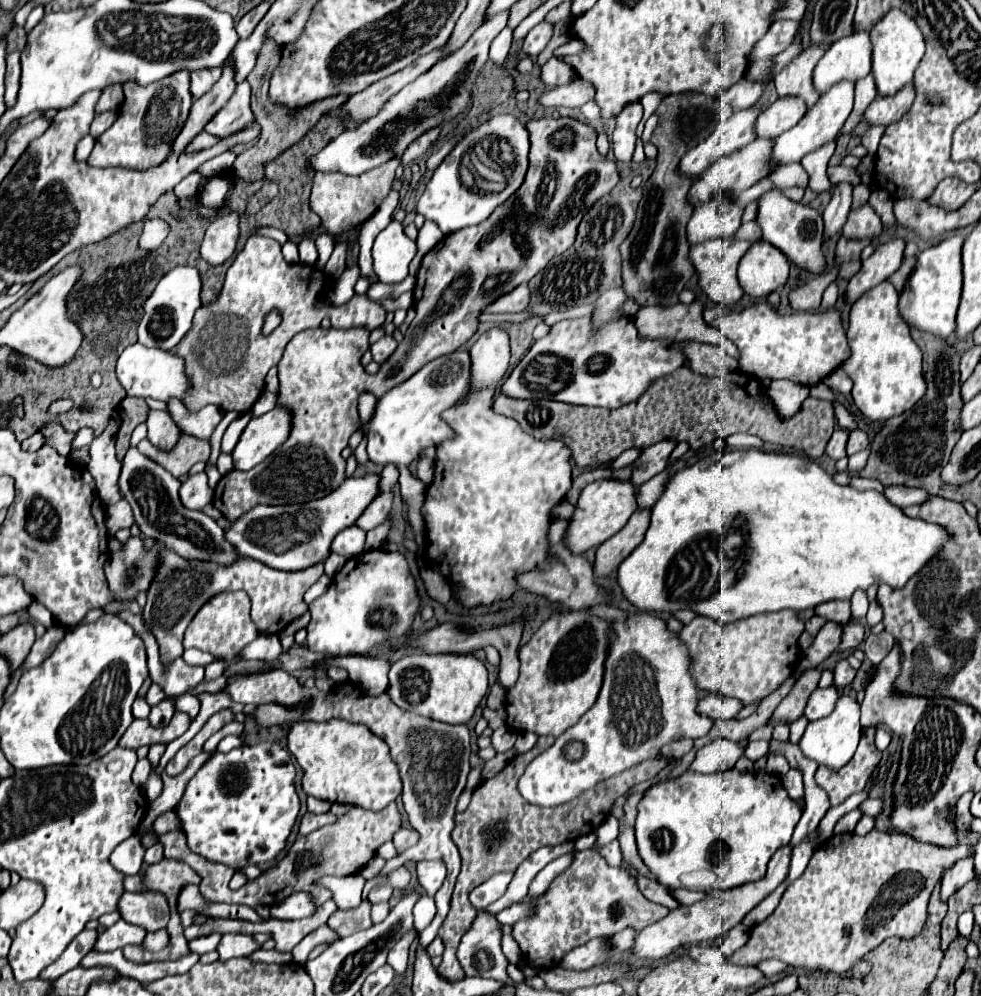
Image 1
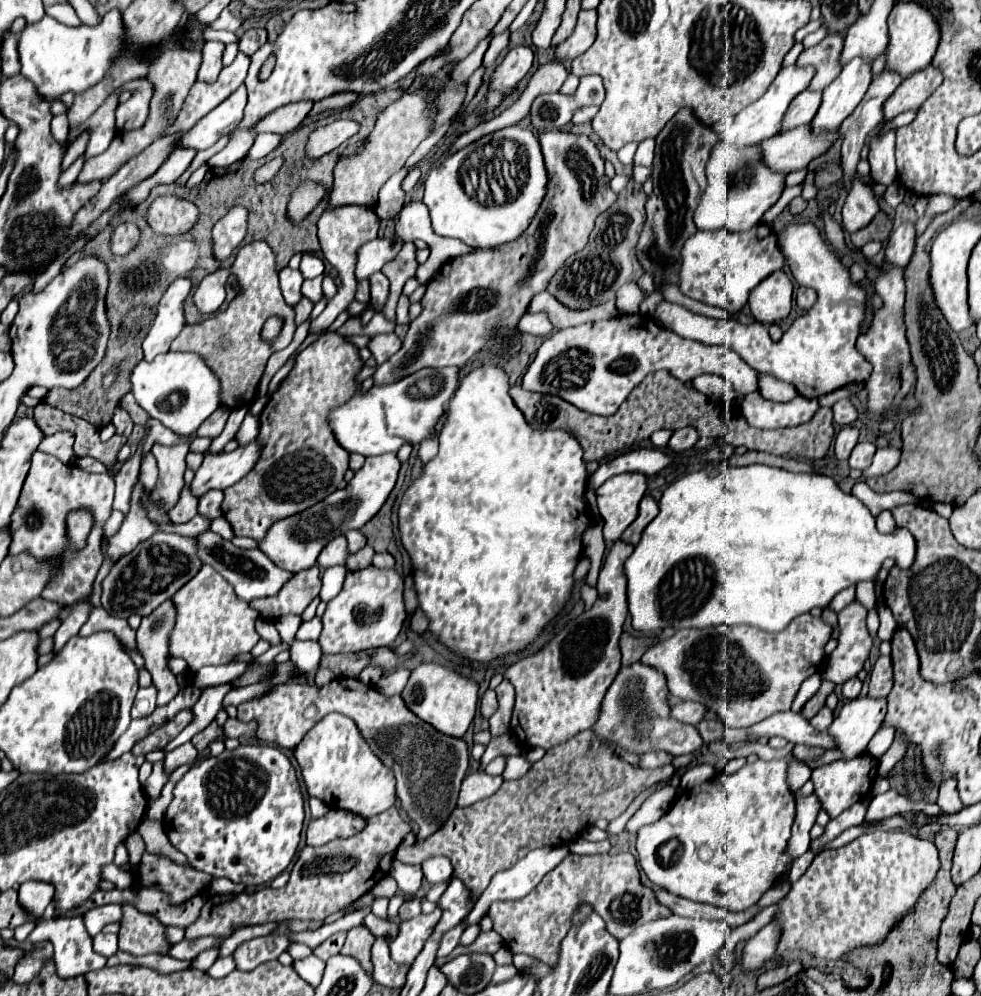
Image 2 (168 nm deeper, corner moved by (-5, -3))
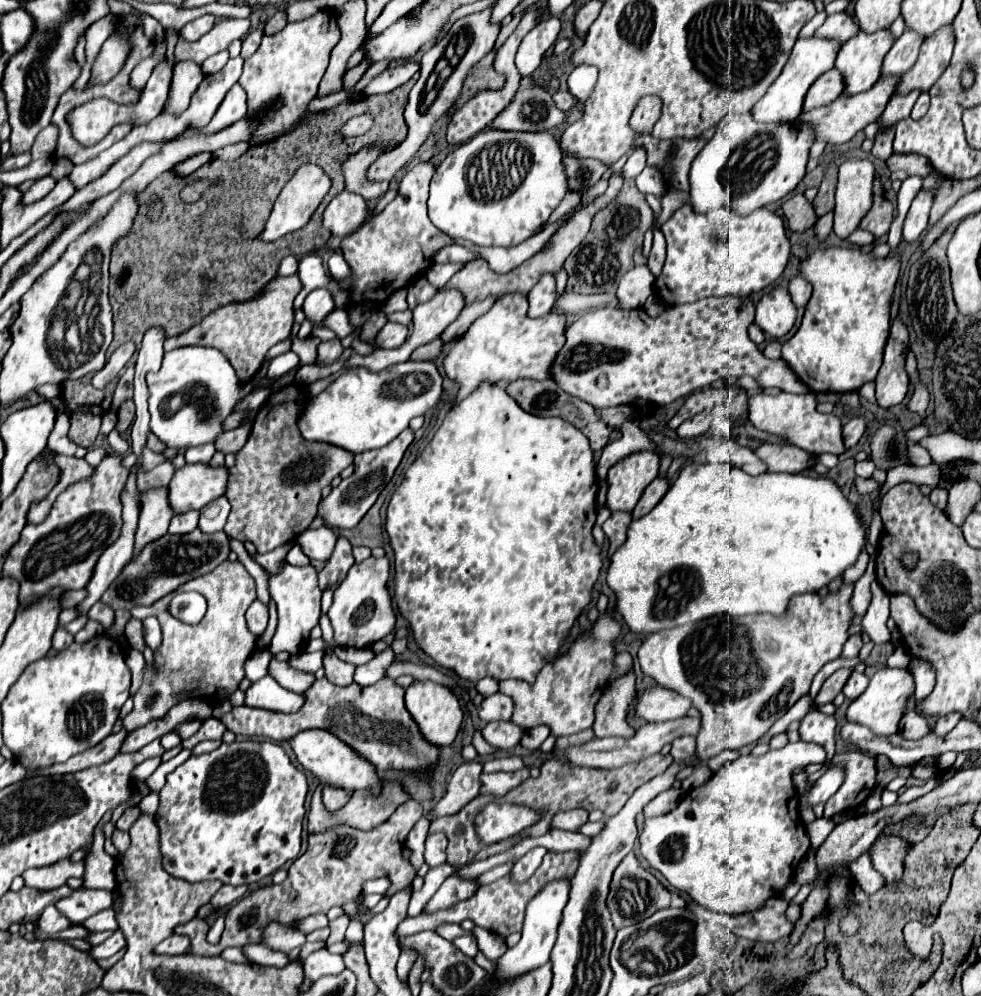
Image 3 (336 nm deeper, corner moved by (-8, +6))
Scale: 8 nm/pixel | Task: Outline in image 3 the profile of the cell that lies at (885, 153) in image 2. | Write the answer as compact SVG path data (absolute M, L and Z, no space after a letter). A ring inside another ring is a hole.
M915 90L915 92L907 94L907 96L893 96L893 98L887 102L887 108L885 108L885 112L881 114L881 118L879 118L879 128L881 128L881 130L887 130L887 128L895 126L899 120L907 118L907 116L911 114L911 108L913 108L913 104L915 104L915 100L917 100L919 94L921 94L921 92Z

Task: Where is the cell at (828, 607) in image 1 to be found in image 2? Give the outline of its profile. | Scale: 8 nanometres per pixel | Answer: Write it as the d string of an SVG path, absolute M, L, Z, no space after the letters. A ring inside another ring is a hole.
M850 585L848 589L840 591L840 593L838 593L838 595L832 599L830 607L832 607L836 613L840 613L840 609L844 609L846 605L850 605L850 603L854 601L854 591L856 591L856 585Z

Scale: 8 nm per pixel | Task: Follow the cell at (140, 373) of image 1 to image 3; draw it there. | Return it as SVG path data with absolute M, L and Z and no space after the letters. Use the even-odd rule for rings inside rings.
M183 346L165 352L159 372L147 374L151 432L169 448L187 450L205 442L215 442L221 422L231 414L237 400L247 396L255 382L241 384L229 360L215 348Z

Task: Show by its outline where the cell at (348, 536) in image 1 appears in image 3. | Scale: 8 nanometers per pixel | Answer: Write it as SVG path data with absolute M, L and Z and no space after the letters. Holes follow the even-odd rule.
M321 526L317 530L307 530L307 532L301 532L297 542L301 544L303 552L311 558L311 560L319 560L319 562L327 562L331 558L331 552L335 548L335 542L337 542L337 536L331 528L327 526Z

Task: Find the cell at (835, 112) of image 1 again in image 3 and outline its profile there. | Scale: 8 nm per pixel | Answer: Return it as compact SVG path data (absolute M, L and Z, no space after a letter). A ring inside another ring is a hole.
M879 30L873 34L859 32L841 46L835 68L843 74L843 96L865 92L879 80L883 58L893 42L889 30Z

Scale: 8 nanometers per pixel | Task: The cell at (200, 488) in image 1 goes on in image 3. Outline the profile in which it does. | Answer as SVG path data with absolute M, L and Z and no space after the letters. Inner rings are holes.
M195 510L183 512L181 516L173 516L169 532L171 534L187 534L197 528L197 520L199 520L199 512L195 512Z

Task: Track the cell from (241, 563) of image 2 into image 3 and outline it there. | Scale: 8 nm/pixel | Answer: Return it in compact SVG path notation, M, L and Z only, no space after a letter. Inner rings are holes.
M283 562L281 570L277 574L271 574L267 570L263 570L263 572L269 578L269 594L275 600L277 612L279 612L277 632L273 636L269 650L273 654L277 654L281 650L297 654L297 652L305 650L305 646L309 642L309 632L319 622L319 616L321 616L321 590L317 586L317 570L313 564L291 566L291 564Z

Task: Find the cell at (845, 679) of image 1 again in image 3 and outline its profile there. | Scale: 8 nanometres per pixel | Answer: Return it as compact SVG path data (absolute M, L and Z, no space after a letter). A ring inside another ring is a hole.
M853 670L853 674L849 676L849 680L847 680L845 688L843 688L843 694L845 694L849 700L855 700L857 696L861 696L861 694L865 692L867 684L869 684L869 678L867 678L865 674L859 674L859 672Z

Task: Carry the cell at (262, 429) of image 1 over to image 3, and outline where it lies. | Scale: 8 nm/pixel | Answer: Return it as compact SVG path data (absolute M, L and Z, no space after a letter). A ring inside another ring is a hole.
M185 464L169 484L169 502L175 514L199 510L219 498L229 480L229 468L211 464Z

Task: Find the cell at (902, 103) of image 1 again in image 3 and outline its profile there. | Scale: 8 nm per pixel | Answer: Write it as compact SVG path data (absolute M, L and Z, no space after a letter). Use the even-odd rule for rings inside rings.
M951 26L941 28L939 32L935 32L935 36L927 38L921 46L915 66L901 76L895 88L895 96L905 96L913 90L929 90L949 66L953 44L955 44L955 34Z

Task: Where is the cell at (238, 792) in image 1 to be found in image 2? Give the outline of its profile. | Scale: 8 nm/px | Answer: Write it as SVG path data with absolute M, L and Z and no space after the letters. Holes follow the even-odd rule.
M240 745L218 757L208 757L192 767L174 787L164 815L164 831L170 843L186 855L188 865L212 877L226 877L246 887L258 887L276 879L294 859L304 821L302 793L288 757L272 745Z

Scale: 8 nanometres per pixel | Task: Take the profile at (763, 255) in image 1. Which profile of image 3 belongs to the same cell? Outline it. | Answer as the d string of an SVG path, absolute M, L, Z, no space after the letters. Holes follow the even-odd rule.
M777 286L765 292L757 302L755 324L759 324L759 328L763 328L763 332L769 338L785 336L795 324L795 318L797 318L797 308L787 288Z

